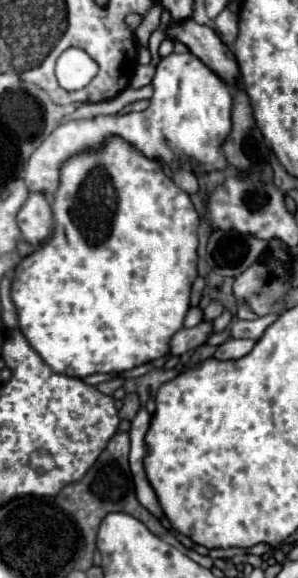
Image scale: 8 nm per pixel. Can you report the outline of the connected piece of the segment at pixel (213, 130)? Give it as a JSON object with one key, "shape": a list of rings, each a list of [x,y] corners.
{"shape":[[[171,53],[169,57],[161,59],[151,85],[151,103],[141,113],[97,115],[93,119],[75,119],[59,125],[41,143],[41,147],[31,155],[27,163],[25,183],[29,191],[53,193],[57,189],[61,163],[77,151],[101,147],[101,143],[109,135],[121,135],[141,153],[145,153],[151,159],[161,159],[171,169],[177,169],[185,161],[183,157],[199,157],[199,149],[203,149],[203,157],[213,157],[209,151],[221,149],[231,127],[229,85],[193,53]]]}

